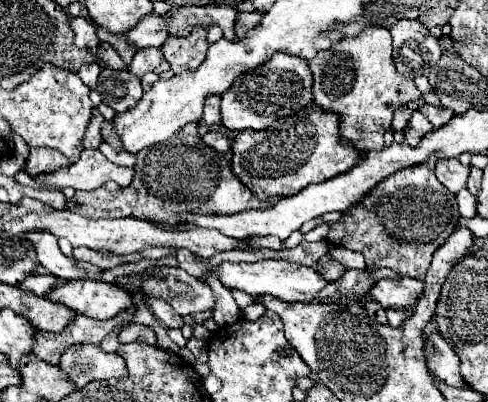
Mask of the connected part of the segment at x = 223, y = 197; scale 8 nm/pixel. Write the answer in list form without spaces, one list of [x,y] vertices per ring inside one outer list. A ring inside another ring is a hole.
[[[188,123],[172,139],[148,147],[136,155],[136,175],[130,187],[121,188],[108,181],[92,191],[76,191],[68,201],[72,213],[80,213],[92,219],[116,219],[116,217],[138,217],[150,223],[162,223],[176,227],[182,213],[202,213],[202,215],[232,215],[244,209],[266,209],[272,207],[276,199],[262,201],[252,195],[244,183],[234,179],[230,159],[222,153],[212,151],[198,135],[198,123]]]

